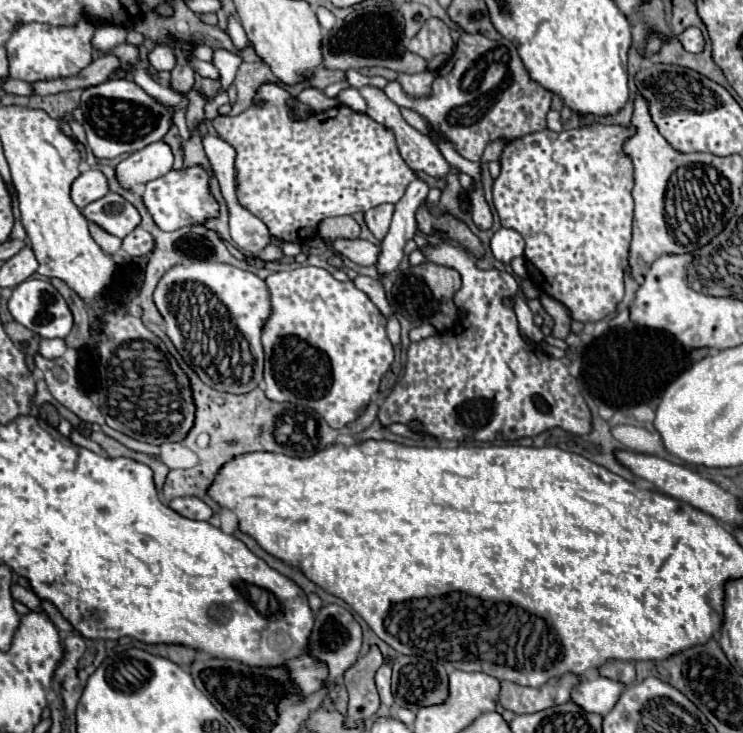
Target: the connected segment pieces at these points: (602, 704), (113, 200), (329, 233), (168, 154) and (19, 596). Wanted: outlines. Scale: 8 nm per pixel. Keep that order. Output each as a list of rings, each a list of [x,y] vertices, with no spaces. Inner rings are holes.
[[[596,677],[592,681],[582,679],[572,691],[572,703],[578,703],[588,713],[606,715],[618,701],[624,685],[606,677]]]
[[[108,193],[102,199],[82,209],[88,221],[100,225],[104,231],[124,239],[130,231],[140,225],[140,213],[136,207],[118,193]]]
[[[340,215],[340,217],[330,217],[324,219],[318,225],[318,235],[324,239],[356,239],[360,237],[360,225],[350,217],[350,215]]]
[[[158,141],[120,161],[116,167],[116,175],[122,187],[132,189],[138,183],[148,183],[156,177],[166,175],[172,169],[172,163],[174,155],[170,145]]]
[[[12,585],[12,597],[14,597],[16,601],[24,603],[28,609],[42,613],[40,599],[38,599],[38,597],[36,597],[36,595],[34,595],[30,589],[26,589],[26,587],[22,587],[22,585]]]

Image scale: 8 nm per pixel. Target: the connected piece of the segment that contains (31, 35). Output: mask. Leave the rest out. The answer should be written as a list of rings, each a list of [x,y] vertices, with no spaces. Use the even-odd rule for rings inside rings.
[[[80,19],[74,25],[54,27],[44,23],[26,23],[18,31],[12,33],[10,41],[6,43],[8,63],[10,63],[10,77],[36,83],[36,81],[54,81],[62,77],[76,77],[84,67],[92,63],[94,45],[92,35],[96,27],[88,19]]]

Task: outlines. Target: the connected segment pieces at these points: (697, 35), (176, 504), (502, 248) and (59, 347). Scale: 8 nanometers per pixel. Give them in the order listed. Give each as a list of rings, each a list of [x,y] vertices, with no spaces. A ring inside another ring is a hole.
[[[686,27],[686,31],[682,31],[678,35],[678,41],[682,43],[682,47],[688,53],[702,53],[704,51],[704,35],[698,27]]]
[[[180,497],[170,501],[170,509],[180,513],[182,517],[188,519],[198,519],[198,521],[208,521],[212,517],[212,509],[202,501],[194,497]]]
[[[498,229],[494,235],[492,235],[492,241],[490,241],[490,247],[492,247],[492,253],[498,261],[504,261],[504,263],[510,263],[514,257],[522,257],[524,253],[524,239],[518,231],[514,229]]]
[[[42,339],[40,341],[40,349],[38,353],[44,357],[44,359],[56,359],[56,357],[62,357],[66,351],[66,345],[62,339]]]

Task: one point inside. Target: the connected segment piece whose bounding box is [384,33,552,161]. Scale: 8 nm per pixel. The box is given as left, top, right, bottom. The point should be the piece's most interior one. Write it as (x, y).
(484, 93)

